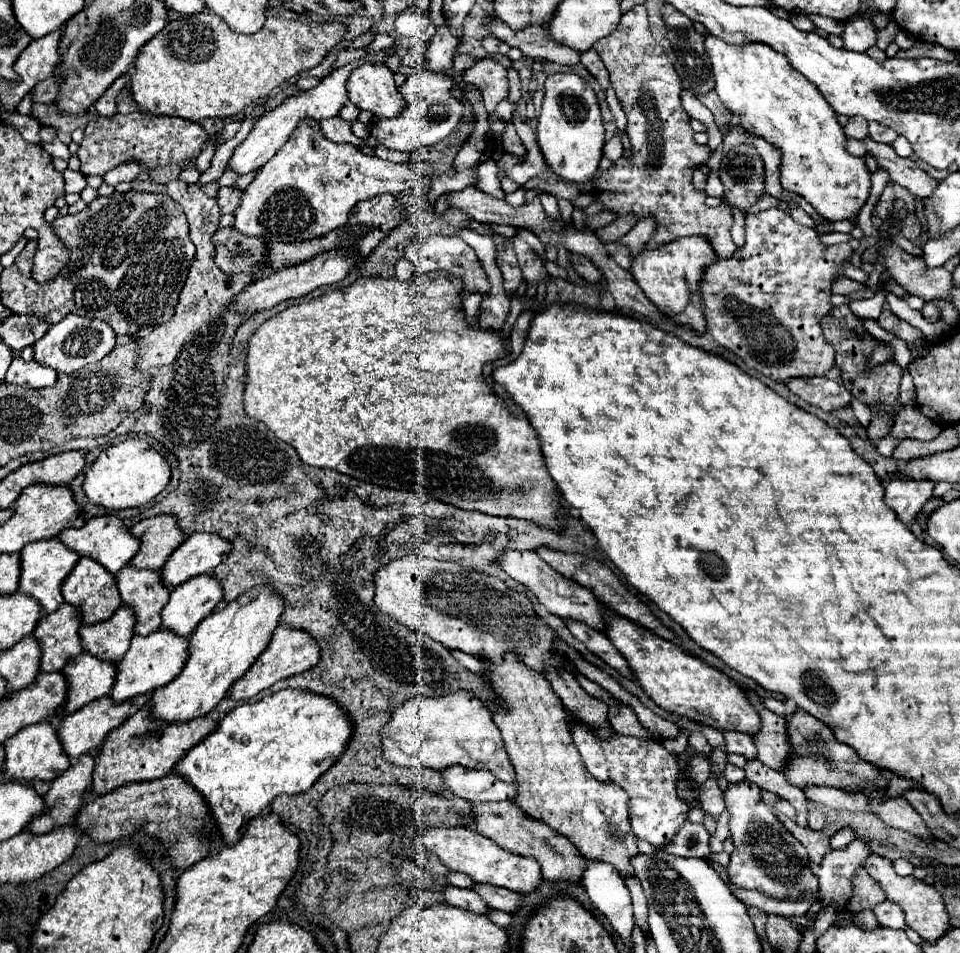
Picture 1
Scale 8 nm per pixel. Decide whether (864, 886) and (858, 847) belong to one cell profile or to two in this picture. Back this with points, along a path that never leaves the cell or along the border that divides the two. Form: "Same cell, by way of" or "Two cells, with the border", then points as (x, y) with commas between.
Two cells, with the border (846, 911), (847, 906), (851, 901), (851, 898), (854, 896), (853, 878), (855, 877), (855, 874), (859, 872), (860, 869), (865, 869)

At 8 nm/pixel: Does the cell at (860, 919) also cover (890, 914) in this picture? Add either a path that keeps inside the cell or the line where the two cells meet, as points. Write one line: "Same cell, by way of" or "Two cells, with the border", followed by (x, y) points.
Two cells, with the border (873, 909), (873, 912), (875, 913), (878, 922), (878, 927)

